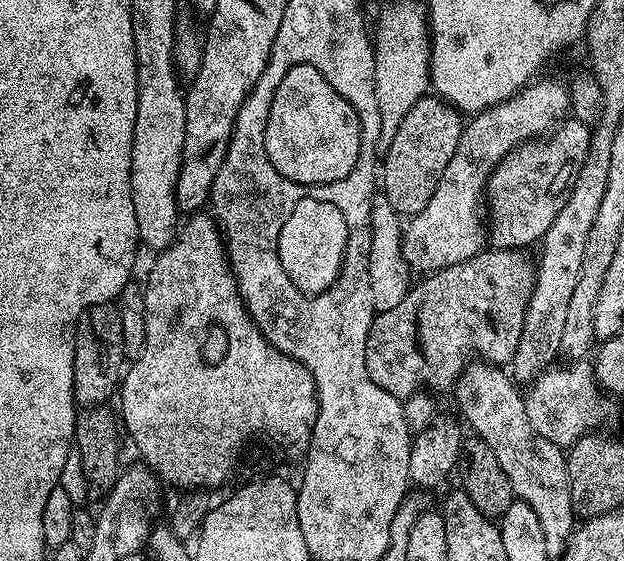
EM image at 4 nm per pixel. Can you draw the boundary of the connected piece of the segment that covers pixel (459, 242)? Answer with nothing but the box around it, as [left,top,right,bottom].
[400,81,570,275]

